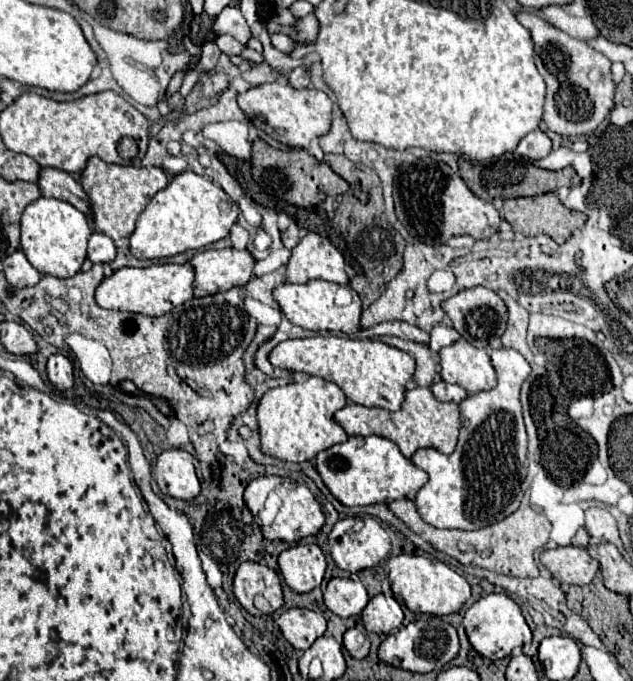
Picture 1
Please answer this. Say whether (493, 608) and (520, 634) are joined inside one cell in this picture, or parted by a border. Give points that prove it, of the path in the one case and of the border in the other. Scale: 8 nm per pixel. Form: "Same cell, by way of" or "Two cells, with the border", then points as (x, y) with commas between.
Same cell, by way of (503, 619)

